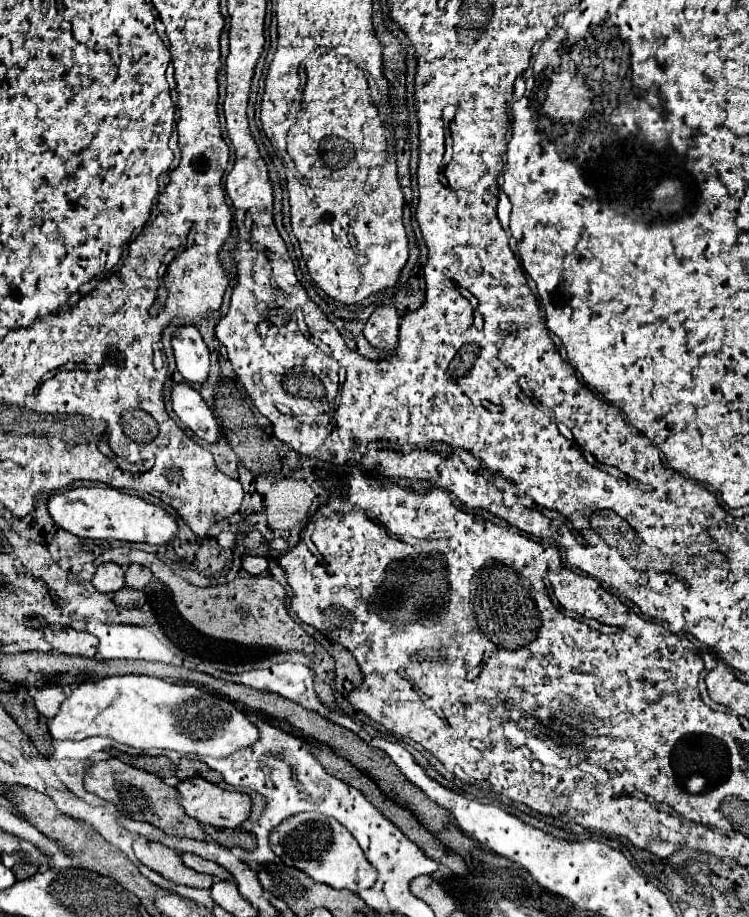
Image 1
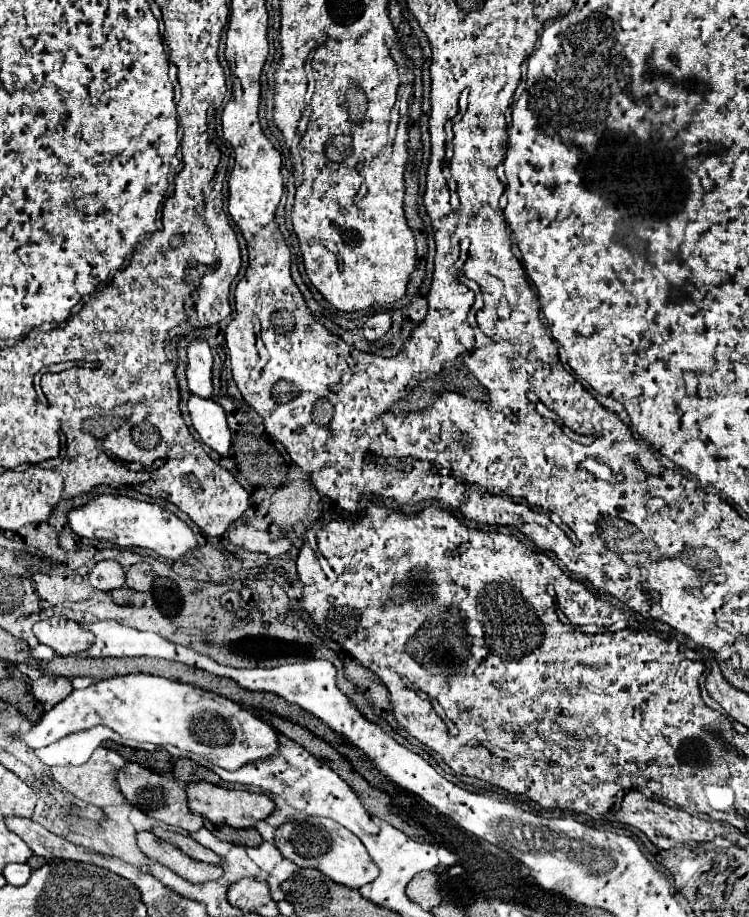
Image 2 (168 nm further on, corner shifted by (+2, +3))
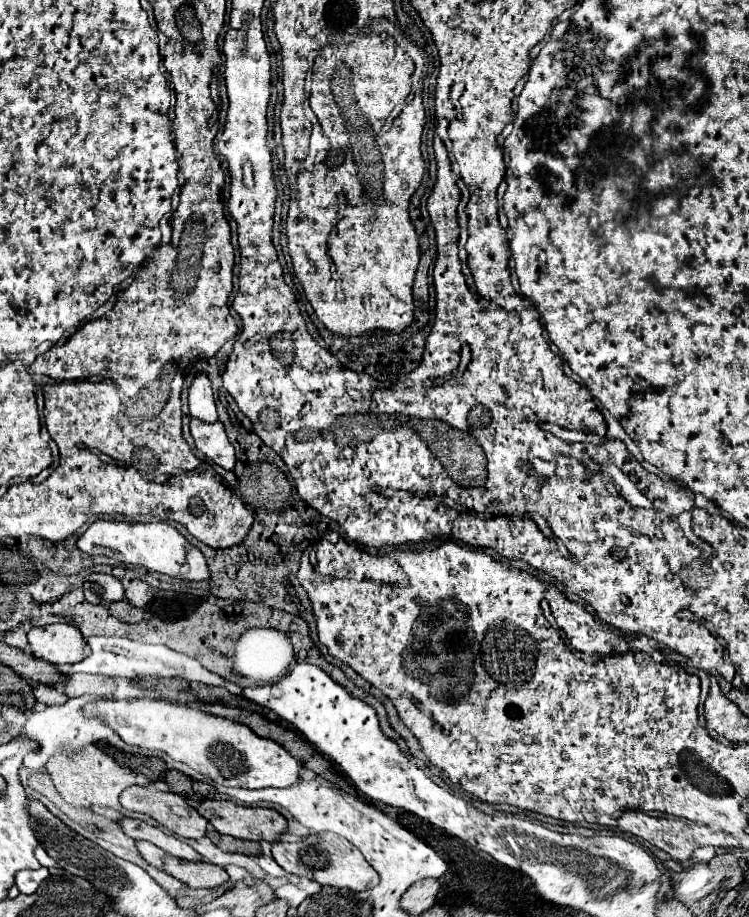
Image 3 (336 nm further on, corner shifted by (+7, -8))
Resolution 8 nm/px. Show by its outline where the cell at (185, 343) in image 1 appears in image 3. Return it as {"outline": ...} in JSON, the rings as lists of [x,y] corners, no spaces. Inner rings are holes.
{"outline":[[[198,374],[190,386],[188,394],[188,404],[190,404],[190,416],[202,422],[216,422],[216,404],[214,404],[214,392],[210,386],[210,380],[206,374]]]}

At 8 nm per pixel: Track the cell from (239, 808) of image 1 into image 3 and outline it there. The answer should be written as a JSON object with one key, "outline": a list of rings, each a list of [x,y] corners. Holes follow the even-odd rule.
{"outline":[[[204,800],[196,808],[220,834],[254,842],[276,842],[288,828],[286,818],[270,808],[250,808],[224,800]]]}

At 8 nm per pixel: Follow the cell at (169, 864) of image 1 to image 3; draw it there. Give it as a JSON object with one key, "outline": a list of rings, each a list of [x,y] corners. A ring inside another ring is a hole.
{"outline":[[[136,842],[138,852],[142,854],[142,858],[156,866],[158,870],[168,872],[170,876],[178,878],[180,882],[184,882],[186,886],[192,888],[216,888],[224,882],[228,882],[228,874],[224,868],[210,864],[210,862],[186,862],[180,858],[174,858],[170,854],[166,854],[164,850],[160,850],[158,846],[150,844],[150,842]]]}

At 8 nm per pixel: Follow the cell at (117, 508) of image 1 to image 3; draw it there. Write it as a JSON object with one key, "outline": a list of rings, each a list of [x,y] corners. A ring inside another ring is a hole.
{"outline":[[[98,520],[90,524],[90,528],[80,536],[78,548],[86,554],[108,556],[120,564],[142,566],[150,572],[162,572],[178,580],[188,580],[188,582],[210,580],[210,570],[204,554],[194,544],[190,544],[174,526],[166,522],[126,524],[126,522]]]}

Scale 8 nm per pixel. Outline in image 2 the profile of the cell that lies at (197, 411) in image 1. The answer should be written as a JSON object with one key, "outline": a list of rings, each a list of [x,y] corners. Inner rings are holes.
{"outline":[[[191,395],[187,401],[187,409],[193,421],[199,439],[209,445],[213,451],[227,455],[231,445],[231,433],[227,427],[225,411],[213,399],[203,399],[199,395]]]}

